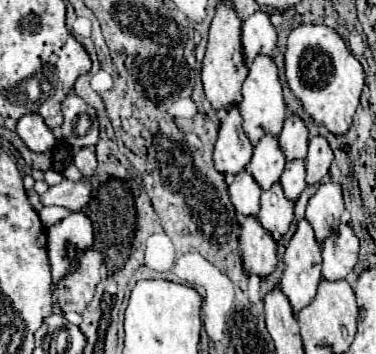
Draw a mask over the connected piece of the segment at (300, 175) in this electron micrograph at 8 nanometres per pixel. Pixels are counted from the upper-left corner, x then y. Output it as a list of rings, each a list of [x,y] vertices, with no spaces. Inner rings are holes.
[[[296,158],[296,160],[288,160],[286,162],[286,168],[282,172],[282,178],[280,178],[280,184],[282,184],[282,190],[286,194],[288,200],[296,202],[300,192],[306,188],[306,168],[304,168],[304,160]]]

